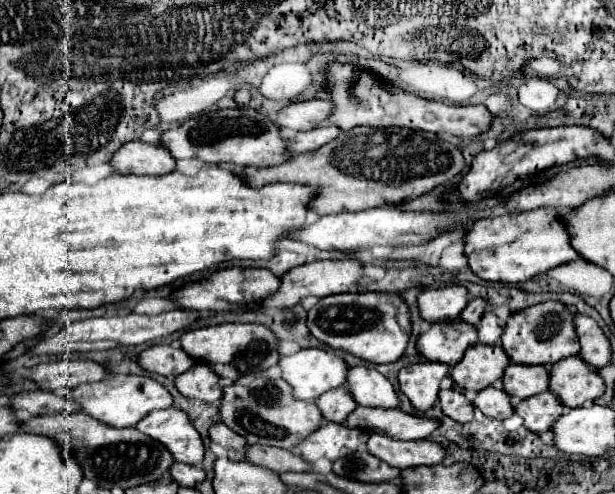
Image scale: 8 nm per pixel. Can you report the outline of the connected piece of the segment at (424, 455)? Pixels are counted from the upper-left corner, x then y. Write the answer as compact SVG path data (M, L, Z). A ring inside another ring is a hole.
M374 433L368 441L368 451L378 459L398 469L410 469L420 465L440 465L446 457L446 449L434 441L400 441L386 433Z

